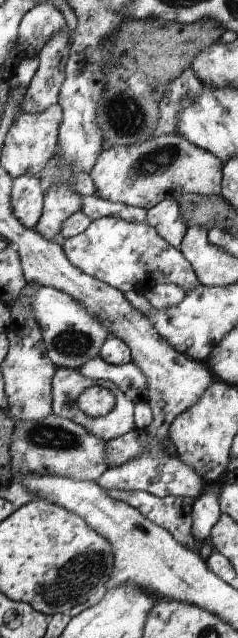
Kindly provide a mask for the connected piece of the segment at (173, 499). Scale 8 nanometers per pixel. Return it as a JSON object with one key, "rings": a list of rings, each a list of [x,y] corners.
{"rings":[[[110,489],[108,494],[117,501],[129,504],[159,527],[165,528],[181,545],[199,552],[206,560],[215,551],[211,544],[201,546],[192,536],[192,505],[194,498],[170,495],[159,497],[141,490]]]}

